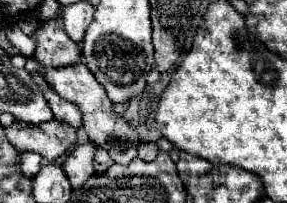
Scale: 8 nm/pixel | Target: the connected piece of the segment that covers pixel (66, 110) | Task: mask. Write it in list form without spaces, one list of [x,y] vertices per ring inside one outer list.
[[[42,79],[42,87],[44,87],[44,91],[46,91],[46,99],[48,99],[48,103],[50,103],[50,109],[52,109],[54,117],[64,119],[64,121],[68,121],[72,127],[78,129],[78,127],[82,125],[82,113],[80,113],[80,109],[78,109],[74,103],[62,99],[56,91],[52,91],[44,79]]]

